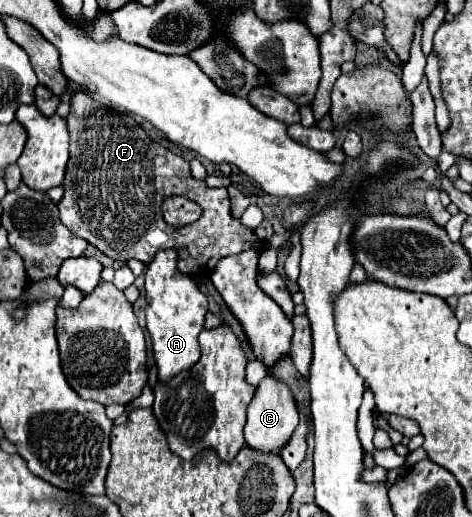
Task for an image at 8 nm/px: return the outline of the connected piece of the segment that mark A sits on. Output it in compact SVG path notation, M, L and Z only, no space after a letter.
M162 249L156 253L154 261L146 265L146 327L152 339L160 383L166 383L180 371L188 371L200 359L198 333L204 329L204 317L208 313L206 295L198 289L192 277L178 271L176 261L176 251Z

